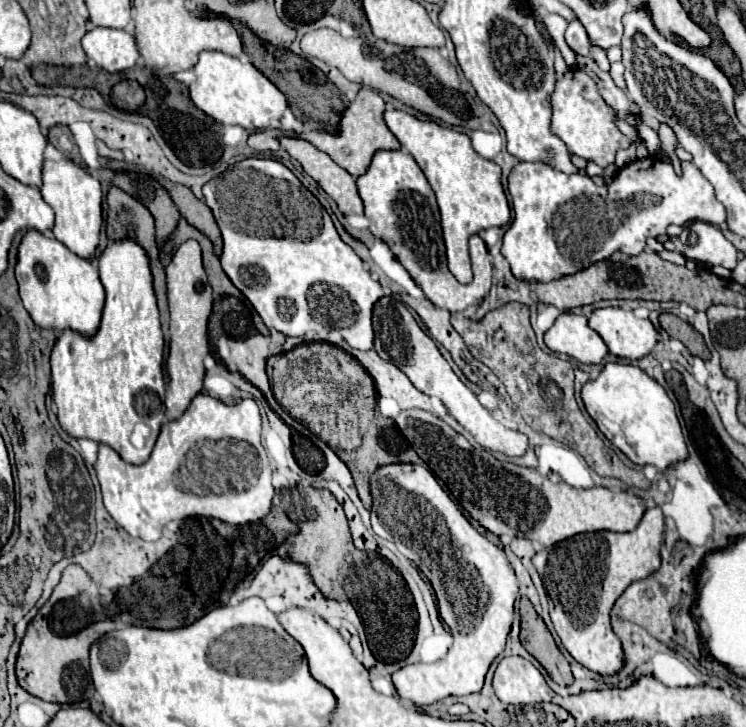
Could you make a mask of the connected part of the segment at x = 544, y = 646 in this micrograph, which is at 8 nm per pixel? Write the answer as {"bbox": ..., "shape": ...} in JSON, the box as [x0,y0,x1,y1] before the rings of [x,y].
{"bbox":[520,596,570,686],"shape":[[[526,596],[520,598],[520,616],[522,616],[520,620],[522,646],[544,666],[544,670],[556,684],[566,686],[568,682],[564,680],[564,674],[570,670],[570,666],[562,656],[562,652],[558,650],[544,620],[536,614],[532,602]]]}

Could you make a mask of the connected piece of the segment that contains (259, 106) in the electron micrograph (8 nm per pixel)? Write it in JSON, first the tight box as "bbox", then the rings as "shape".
{"bbox":[188,50,288,130],"shape":[[[202,50],[192,72],[196,74],[196,80],[188,86],[190,100],[196,104],[196,108],[220,124],[238,124],[246,130],[278,128],[276,124],[284,108],[288,108],[288,102],[284,94],[250,60],[232,58],[230,54],[218,50]]]}

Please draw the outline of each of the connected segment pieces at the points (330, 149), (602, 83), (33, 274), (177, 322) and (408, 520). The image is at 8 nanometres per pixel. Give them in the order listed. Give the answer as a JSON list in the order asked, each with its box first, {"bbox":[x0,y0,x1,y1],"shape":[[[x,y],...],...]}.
[{"bbox":[298,86,400,176],"shape":[[[364,86],[364,88],[360,88],[358,96],[342,110],[336,134],[330,134],[326,130],[310,130],[310,132],[298,132],[298,134],[302,138],[306,138],[308,142],[312,142],[318,150],[326,152],[346,172],[350,172],[352,176],[360,176],[360,174],[366,172],[366,168],[372,160],[372,154],[376,150],[396,150],[396,148],[400,148],[400,142],[396,140],[396,136],[384,124],[382,112],[384,112],[384,100],[380,98],[380,94],[376,90]]]},{"bbox":[576,56,638,118],"shape":[[[578,56],[578,64],[576,64],[576,66],[582,68],[584,72],[588,72],[588,74],[596,80],[602,98],[614,108],[614,112],[616,112],[620,118],[626,118],[626,114],[630,114],[630,112],[638,112],[636,104],[630,104],[626,92],[620,90],[620,88],[616,88],[616,84],[612,82],[610,74],[608,74],[608,72],[602,72],[590,56],[586,56],[586,58]]]},{"bbox":[14,230,104,336],"shape":[[[28,230],[22,236],[16,254],[14,274],[18,280],[22,304],[36,322],[36,326],[52,328],[56,332],[70,328],[86,336],[92,336],[98,330],[104,308],[104,286],[98,278],[98,270],[94,264],[70,252],[50,234]]]},{"bbox":[166,240,212,420],"shape":[[[188,240],[176,250],[166,268],[166,280],[170,302],[170,382],[166,386],[166,416],[174,420],[202,390],[204,356],[208,354],[206,324],[212,312],[212,286],[206,280],[200,246],[196,240]]]},{"bbox":[370,464,518,706],"shape":[[[388,464],[380,466],[370,476],[370,492],[372,492],[372,530],[390,542],[412,560],[424,576],[430,580],[436,592],[436,604],[440,618],[450,628],[454,644],[448,650],[446,658],[434,664],[410,664],[392,674],[392,682],[400,694],[400,698],[414,702],[416,706],[432,704],[446,696],[466,696],[478,692],[484,684],[484,676],[492,664],[492,660],[504,650],[506,636],[510,632],[514,620],[514,600],[518,596],[518,584],[514,570],[510,568],[506,554],[502,548],[486,540],[458,510],[458,506],[450,500],[450,496],[436,482],[434,474],[424,466],[414,464]]]}]

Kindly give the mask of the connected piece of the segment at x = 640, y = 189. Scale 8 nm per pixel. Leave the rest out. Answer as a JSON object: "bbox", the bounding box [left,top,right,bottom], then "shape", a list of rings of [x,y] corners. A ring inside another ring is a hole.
{"bbox":[502,156,726,282],"shape":[[[648,156],[624,166],[612,182],[596,186],[590,176],[580,172],[564,174],[554,170],[544,162],[518,162],[508,176],[508,190],[512,196],[514,220],[504,232],[502,254],[510,262],[514,276],[524,280],[550,282],[566,274],[574,274],[590,264],[608,258],[616,250],[628,256],[636,256],[644,250],[646,238],[658,238],[666,234],[670,224],[684,226],[694,220],[704,220],[710,224],[722,224],[726,220],[724,206],[716,200],[712,184],[702,176],[702,172],[691,161],[682,161],[682,176],[674,174],[674,168],[666,160]],[[574,208],[576,208],[576,244],[574,244]]]}

